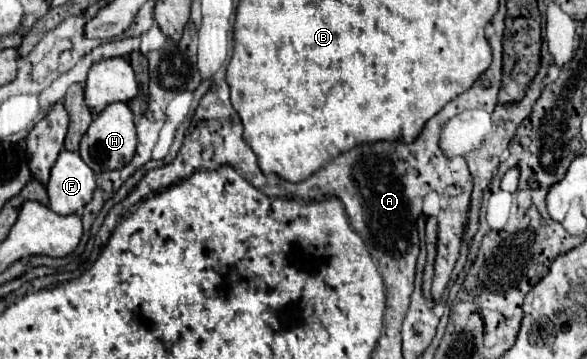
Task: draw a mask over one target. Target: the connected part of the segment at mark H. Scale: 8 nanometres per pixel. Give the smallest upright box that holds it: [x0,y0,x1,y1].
[79,102,137,174]

